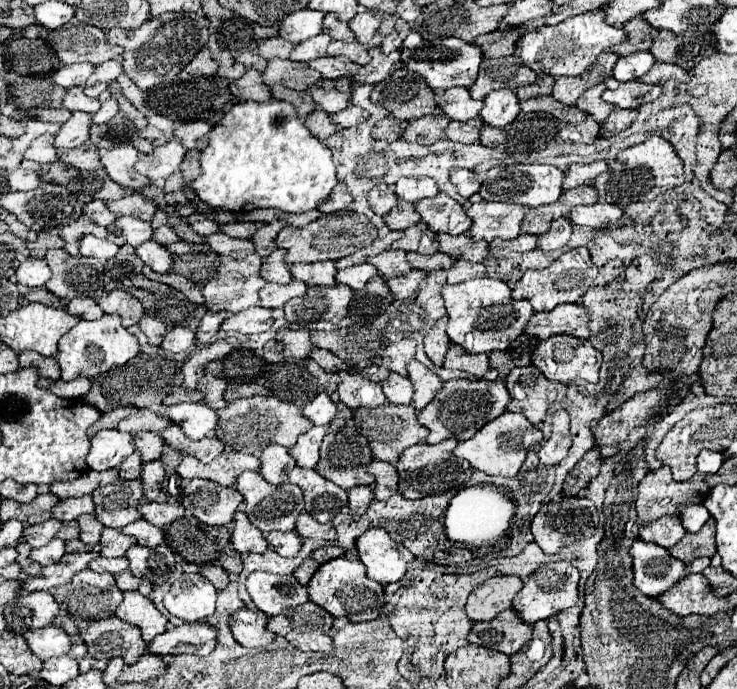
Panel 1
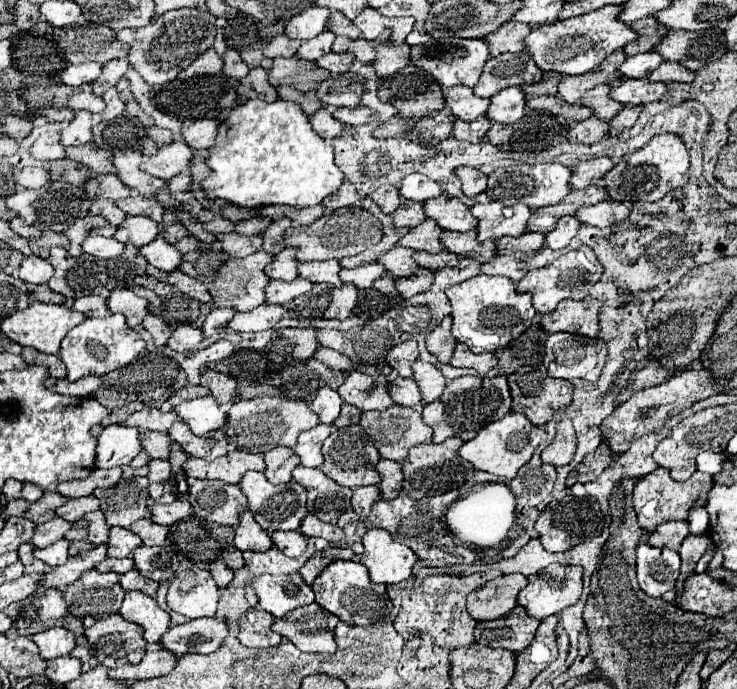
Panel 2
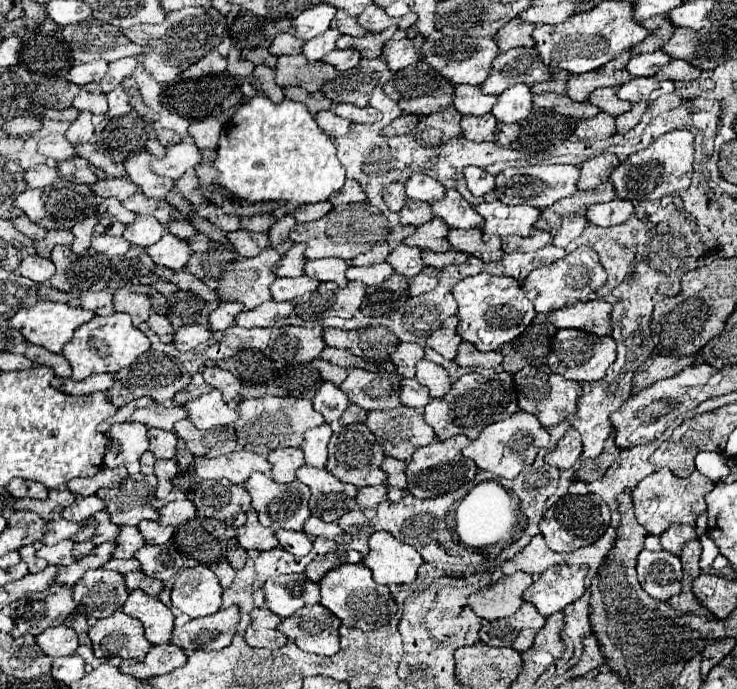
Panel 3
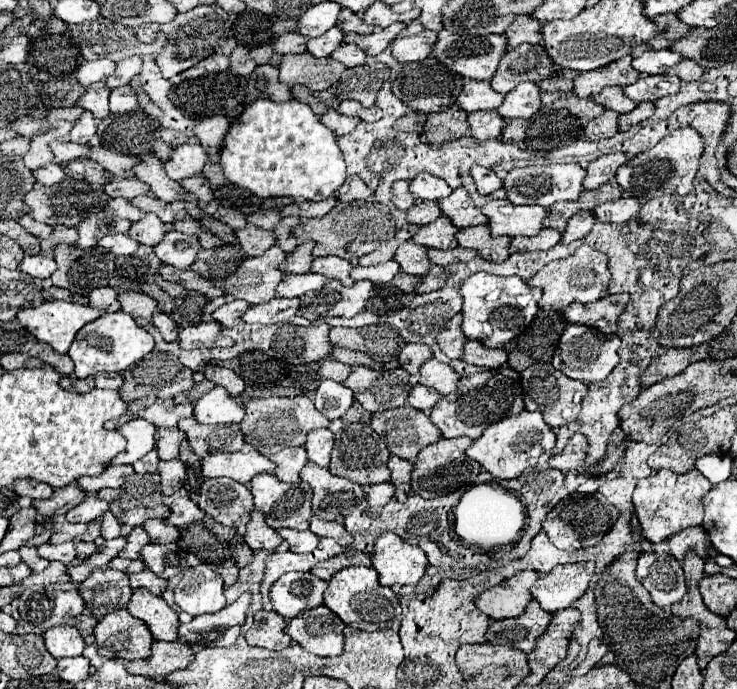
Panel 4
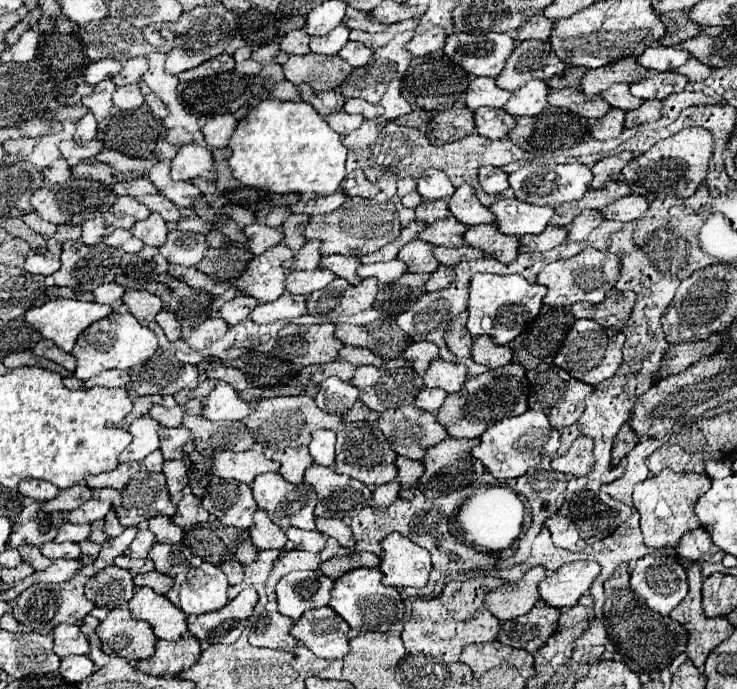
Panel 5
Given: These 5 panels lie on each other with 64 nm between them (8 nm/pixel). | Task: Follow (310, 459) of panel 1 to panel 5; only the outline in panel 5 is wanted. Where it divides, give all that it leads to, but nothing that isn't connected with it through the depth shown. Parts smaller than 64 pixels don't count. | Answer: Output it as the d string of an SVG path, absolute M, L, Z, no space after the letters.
M316 430L312 434L312 442L308 444L314 462L320 464L320 466L332 466L334 458L336 458L334 444L336 444L336 432L332 432L332 430Z

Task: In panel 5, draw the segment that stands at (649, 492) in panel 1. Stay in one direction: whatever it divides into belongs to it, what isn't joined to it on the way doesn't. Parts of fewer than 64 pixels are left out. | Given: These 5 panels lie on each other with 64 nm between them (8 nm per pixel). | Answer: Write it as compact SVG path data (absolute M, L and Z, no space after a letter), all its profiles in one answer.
M662 470L658 476L650 476L634 486L634 506L640 512L640 528L644 534L644 544L654 550L676 548L682 534L696 530L700 526L694 516L694 500L710 490L710 478L704 474L678 474L672 470Z

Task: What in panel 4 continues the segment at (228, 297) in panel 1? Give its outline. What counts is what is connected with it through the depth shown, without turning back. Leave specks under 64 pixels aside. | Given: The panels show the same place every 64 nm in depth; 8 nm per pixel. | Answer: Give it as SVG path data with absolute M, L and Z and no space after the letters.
M280 246L268 248L258 258L246 258L230 276L220 280L218 284L226 294L234 298L242 298L250 304L262 304L276 298L276 286L284 278L282 270L278 270L280 262L286 260L286 252Z

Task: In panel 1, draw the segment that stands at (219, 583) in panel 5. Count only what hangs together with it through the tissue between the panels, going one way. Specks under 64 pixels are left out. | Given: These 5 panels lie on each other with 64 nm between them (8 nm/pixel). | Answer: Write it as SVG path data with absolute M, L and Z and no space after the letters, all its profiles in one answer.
M184 572L164 596L164 606L170 614L186 622L204 620L216 610L216 588L200 572Z

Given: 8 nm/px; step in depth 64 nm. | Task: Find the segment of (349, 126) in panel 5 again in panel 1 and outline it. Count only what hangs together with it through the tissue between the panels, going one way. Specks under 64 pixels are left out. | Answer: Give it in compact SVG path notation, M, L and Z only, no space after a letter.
M314 110L312 114L308 114L306 116L306 126L310 128L310 132L316 136L316 138L320 138L320 140L328 140L336 130L338 130L338 126L334 126L332 122L330 122L330 116L324 112L324 110Z

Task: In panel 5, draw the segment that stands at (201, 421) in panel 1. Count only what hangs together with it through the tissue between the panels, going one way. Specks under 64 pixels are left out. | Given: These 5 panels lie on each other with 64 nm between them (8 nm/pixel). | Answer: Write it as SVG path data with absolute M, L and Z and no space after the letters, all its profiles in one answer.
M222 382L204 400L202 416L210 420L244 420L250 412L254 412L254 406L242 400L234 386Z

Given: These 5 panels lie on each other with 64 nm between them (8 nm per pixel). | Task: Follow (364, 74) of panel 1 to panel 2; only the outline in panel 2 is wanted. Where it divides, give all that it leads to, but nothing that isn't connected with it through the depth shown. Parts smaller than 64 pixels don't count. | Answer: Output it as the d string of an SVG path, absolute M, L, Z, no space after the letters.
M382 42L376 48L376 72L378 76L390 76L402 70L404 66L410 64L410 44L392 44L392 42Z

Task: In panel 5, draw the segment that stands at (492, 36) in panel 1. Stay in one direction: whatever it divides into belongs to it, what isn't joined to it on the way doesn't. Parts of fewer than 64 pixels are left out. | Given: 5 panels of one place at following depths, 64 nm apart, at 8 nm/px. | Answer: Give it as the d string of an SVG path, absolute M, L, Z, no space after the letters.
M540 14L540 16L536 16L536 18L530 18L528 24L524 24L522 28L518 28L516 40L518 40L518 42L532 40L532 38L536 38L536 40L546 40L546 38L550 38L550 30L552 30L552 28L554 28L554 20L542 18L542 14Z

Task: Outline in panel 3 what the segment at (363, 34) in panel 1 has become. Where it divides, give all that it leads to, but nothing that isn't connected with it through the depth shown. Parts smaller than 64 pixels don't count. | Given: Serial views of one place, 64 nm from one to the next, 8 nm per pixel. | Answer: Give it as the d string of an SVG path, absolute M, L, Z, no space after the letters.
M374 4L366 6L366 10L358 16L358 24L364 26L364 28L368 28L370 32L382 32L382 30L386 30L388 26L396 24L396 20L398 20L398 18L388 16L388 14L384 12L384 8L374 6Z

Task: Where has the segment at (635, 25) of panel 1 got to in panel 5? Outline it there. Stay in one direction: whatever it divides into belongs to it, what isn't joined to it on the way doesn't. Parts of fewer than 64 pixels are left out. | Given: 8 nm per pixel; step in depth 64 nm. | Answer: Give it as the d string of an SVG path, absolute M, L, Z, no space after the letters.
M666 12L666 14L662 14L662 20L668 26L668 32L660 40L660 44L664 44L664 46L678 46L678 44L698 36L702 30L696 22L690 22L686 18L686 12Z

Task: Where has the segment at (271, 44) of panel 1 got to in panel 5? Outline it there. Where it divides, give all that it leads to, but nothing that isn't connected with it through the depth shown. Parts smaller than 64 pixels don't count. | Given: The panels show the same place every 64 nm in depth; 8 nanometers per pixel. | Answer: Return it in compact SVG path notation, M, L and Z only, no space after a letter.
M292 30L282 38L280 48L288 54L302 54L304 56L304 54L310 54L310 46L308 46L310 40L312 40L312 36L306 34L304 30Z

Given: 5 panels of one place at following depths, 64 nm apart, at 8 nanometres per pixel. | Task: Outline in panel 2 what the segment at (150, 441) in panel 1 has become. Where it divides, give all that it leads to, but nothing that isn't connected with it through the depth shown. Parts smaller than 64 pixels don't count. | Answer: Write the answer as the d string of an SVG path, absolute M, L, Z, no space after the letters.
M142 432L140 434L140 440L142 440L142 446L144 450L148 452L150 458L170 458L170 446L172 446L172 440L168 434L164 432Z

